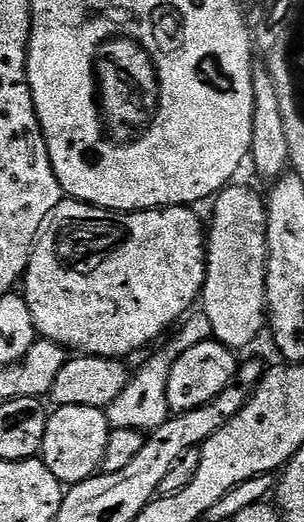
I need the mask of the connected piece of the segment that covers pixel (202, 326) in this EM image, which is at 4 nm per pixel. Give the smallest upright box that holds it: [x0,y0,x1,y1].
[105,314,212,430]

